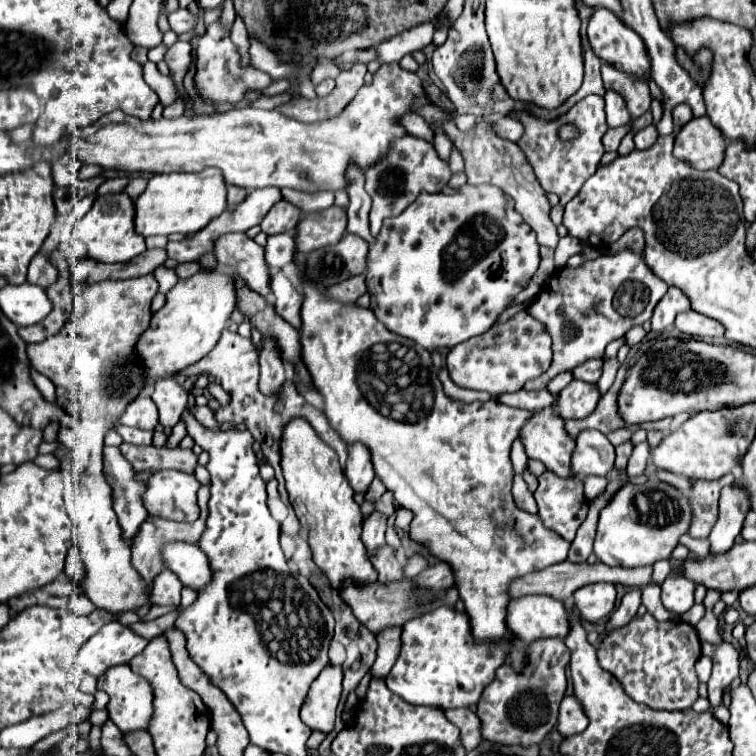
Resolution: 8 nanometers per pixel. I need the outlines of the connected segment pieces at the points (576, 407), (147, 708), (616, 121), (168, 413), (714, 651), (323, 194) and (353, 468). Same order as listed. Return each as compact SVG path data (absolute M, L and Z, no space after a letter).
M575 379L559 393L559 413L565 419L583 419L587 417L587 413L591 413L591 409L595 409L597 401L597 385Z
M115 665L113 669L107 669L103 677L97 679L97 689L105 691L109 695L109 719L123 731L123 733L133 733L133 731L147 731L147 723L151 721L153 715L153 691L149 681L139 677L137 673L131 671L129 665Z
M607 89L605 93L605 113L607 113L607 125L609 127L621 127L629 121L629 113L627 113L627 105L623 105L623 97L619 97L619 93L615 93L613 89Z
M175 377L155 381L155 391L153 391L151 399L155 401L155 405L159 409L159 423L165 429L179 423L179 417L187 405L187 395L189 395L189 391Z
M703 643L703 655L713 659L713 673L709 679L709 701L711 709L721 703L725 687L737 677L739 671L739 653L729 645L721 643L719 647L713 647L711 643Z
M281 189L283 199L297 205L303 213L311 211L323 211L333 205L333 193L331 191L319 191L319 193L299 193L295 189Z
M359 443L349 447L349 459L347 459L347 467L345 467L345 475L351 483L351 489L355 493L367 493L371 481L375 479L373 473L373 465L371 465L371 455L367 453L367 449Z

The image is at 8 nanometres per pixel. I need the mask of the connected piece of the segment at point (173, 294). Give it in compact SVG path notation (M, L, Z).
M199 271L187 279L179 279L177 285L167 293L163 309L153 313L147 333L137 343L139 357L147 369L147 377L155 381L161 375L177 373L201 357L205 357L221 337L231 313L237 307L235 279L213 271Z

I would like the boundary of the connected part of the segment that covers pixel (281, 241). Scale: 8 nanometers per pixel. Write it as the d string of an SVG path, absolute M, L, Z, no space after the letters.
M289 233L271 235L265 245L265 261L271 269L281 269L283 265L293 261L293 251L295 251L295 241Z

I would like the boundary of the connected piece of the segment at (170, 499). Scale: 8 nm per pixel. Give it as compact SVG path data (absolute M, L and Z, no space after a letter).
M163 469L149 479L147 493L143 493L143 505L151 517L191 523L199 519L199 487L201 483L195 479L195 475Z

